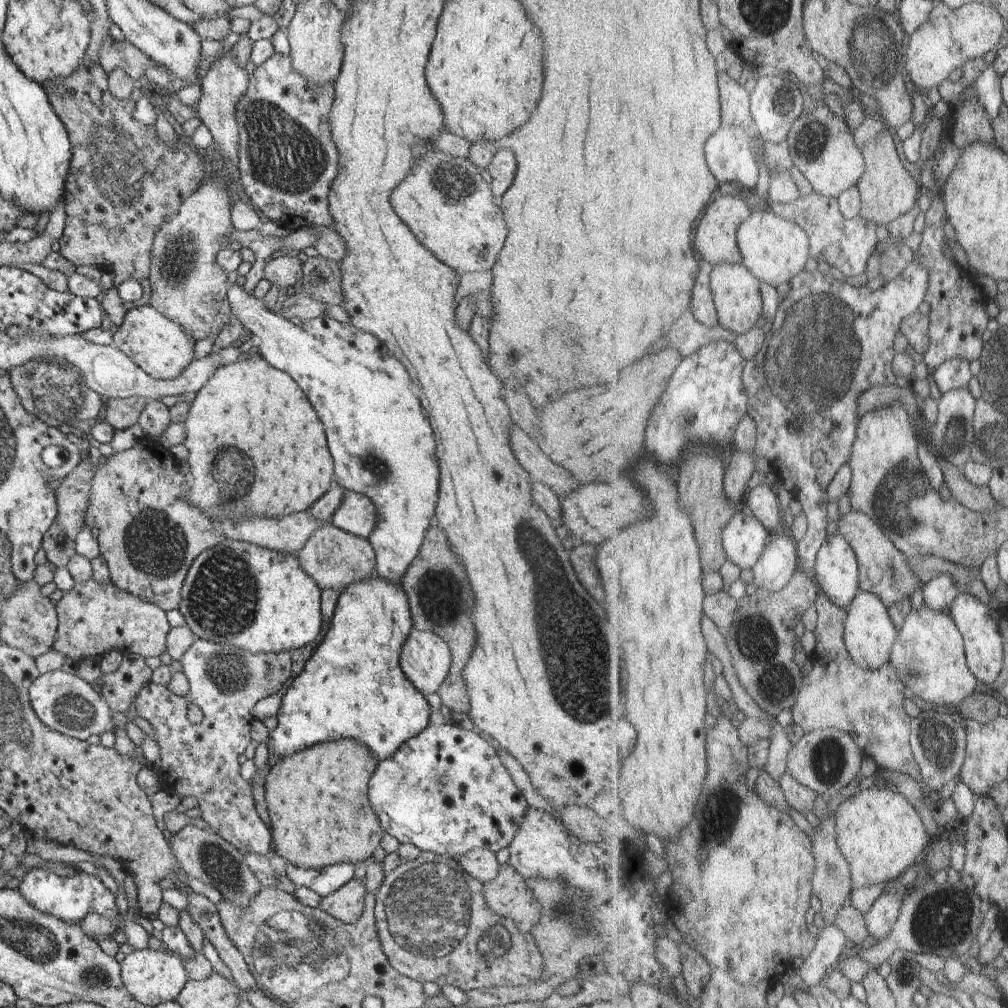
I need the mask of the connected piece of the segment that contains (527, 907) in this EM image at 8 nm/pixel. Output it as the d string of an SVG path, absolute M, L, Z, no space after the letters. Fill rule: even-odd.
M504 863L495 879L483 883L483 893L490 910L501 917L509 916L528 934L540 922L542 905L532 896L524 880L510 863Z

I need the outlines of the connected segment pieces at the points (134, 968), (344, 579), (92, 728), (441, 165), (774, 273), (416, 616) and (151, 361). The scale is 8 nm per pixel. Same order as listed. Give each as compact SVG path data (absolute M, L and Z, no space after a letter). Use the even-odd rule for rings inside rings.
M150 946L134 949L125 956L121 961L121 977L124 986L136 1000L153 1007L177 999L182 988L190 979L185 962L180 955L166 949L153 949Z
M324 522L296 553L301 567L320 590L332 589L342 592L349 584L376 574L375 552L371 542L364 537L346 532L332 522Z
M65 670L48 671L39 674L29 688L31 707L38 718L54 731L86 741L92 734L112 731L114 719L112 710L103 695L80 676Z
M430 147L420 160L416 160L416 168L396 186L390 197L392 208L402 222L412 228L414 236L438 260L456 270L459 274L468 272L486 272L495 265L496 259L504 246L508 228L502 214L499 201L493 196L490 184L480 175L480 168L472 162L454 158L443 151Z
M755 212L752 220L744 224L739 230L739 243L744 253L748 256L748 266L759 276L764 283L779 287L784 283L794 280L812 258L812 244L810 234L798 223L790 222L774 212Z
M433 525L424 535L424 540L416 558L403 574L401 585L409 600L413 628L419 631L430 631L448 641L453 663L446 680L440 686L437 694L444 706L452 712L466 713L470 710L469 696L463 677L463 668L466 666L472 646L476 640L474 624L468 620L466 614L472 612L474 594L470 590L464 566L458 558L450 552L449 542L443 530Z
M148 304L128 310L122 324L113 334L112 345L127 354L148 376L155 379L173 379L194 360L195 344L196 341L180 325Z

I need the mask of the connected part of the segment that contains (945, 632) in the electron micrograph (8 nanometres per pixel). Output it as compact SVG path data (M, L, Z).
M927 604L909 616L901 630L900 640L896 643L892 661L897 664L901 677L912 691L936 705L949 704L958 708L968 697L975 695L980 686L981 678L973 671L969 663L965 634L952 612L937 611Z

